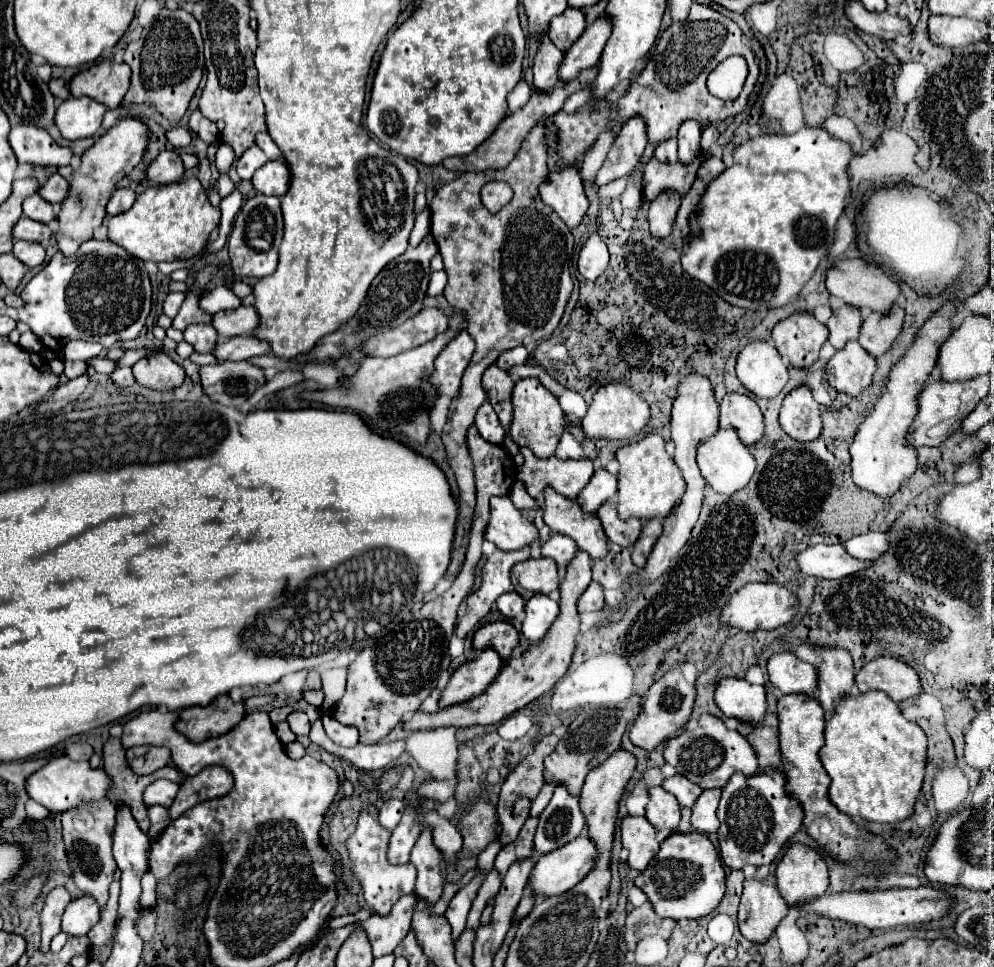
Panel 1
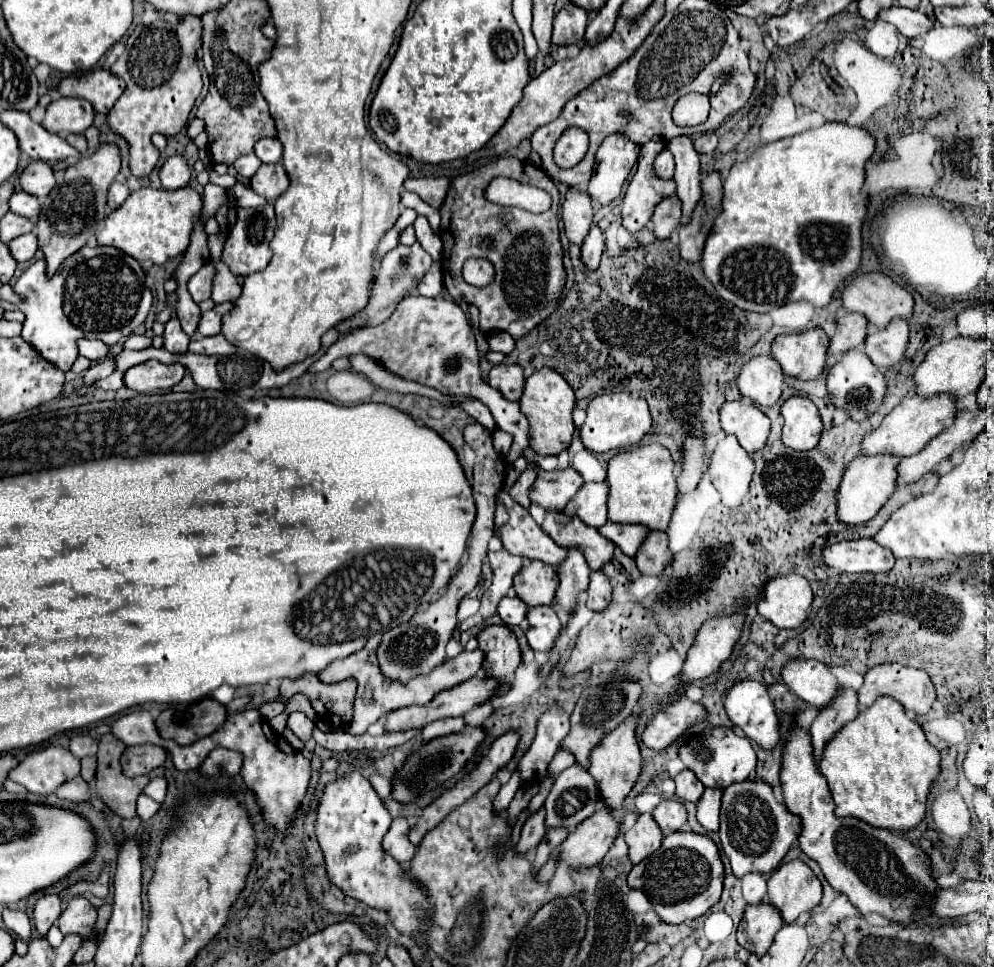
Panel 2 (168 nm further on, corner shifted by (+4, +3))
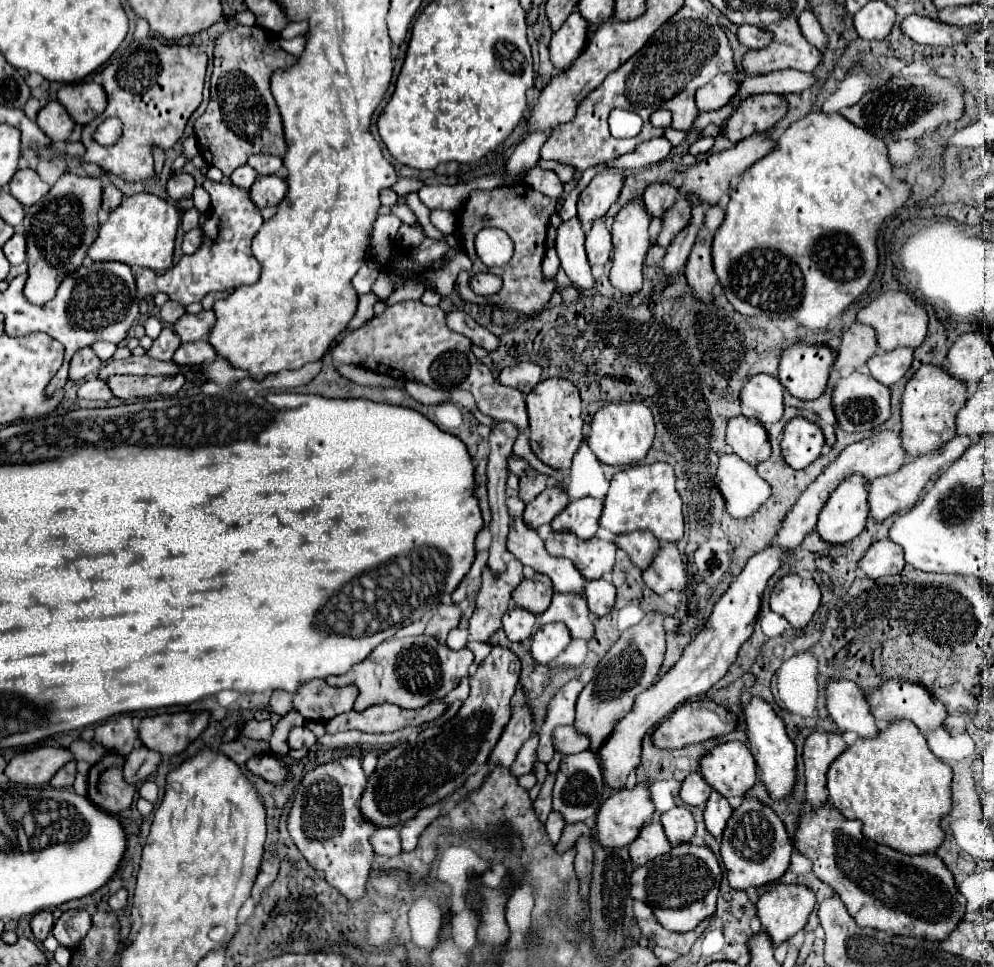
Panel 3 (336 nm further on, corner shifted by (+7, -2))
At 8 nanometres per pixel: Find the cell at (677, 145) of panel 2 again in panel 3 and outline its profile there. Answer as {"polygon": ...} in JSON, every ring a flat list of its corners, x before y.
{"polygon":[[692,200,692,222,678,234,678,238,674,238,674,242,666,250,664,264,662,264,664,276,672,278,684,270,684,264,690,256,694,238,696,238,698,230,702,228,702,222,704,222,704,206,702,206,702,202]]}

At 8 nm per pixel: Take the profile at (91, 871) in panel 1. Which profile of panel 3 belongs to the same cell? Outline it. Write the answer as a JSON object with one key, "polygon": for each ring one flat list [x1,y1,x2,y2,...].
{"polygon":[[68,762,68,766,62,766,62,770,58,770,58,774,54,774,54,778,50,780,50,786,70,788,74,782,74,774,76,774,76,762]]}

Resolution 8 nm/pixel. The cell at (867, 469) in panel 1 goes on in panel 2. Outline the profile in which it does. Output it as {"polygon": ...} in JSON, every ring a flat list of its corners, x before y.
{"polygon":[[861,453,855,455,845,467,841,487,837,491,837,517,847,525,861,525,873,519,897,487,899,461,901,457,889,457,889,453,877,457,861,457]]}

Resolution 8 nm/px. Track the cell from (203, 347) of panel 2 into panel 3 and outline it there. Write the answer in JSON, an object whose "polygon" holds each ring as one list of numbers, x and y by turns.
{"polygon":[[196,340,190,344,180,344,172,360,176,364,206,364,216,360,216,352,208,340]]}

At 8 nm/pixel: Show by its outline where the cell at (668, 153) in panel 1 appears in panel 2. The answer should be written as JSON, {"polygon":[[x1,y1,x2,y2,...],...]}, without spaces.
{"polygon":[[663,149,661,153,657,153,657,157,655,157,655,173,661,179,667,179,667,177,673,177,673,169,675,169,675,163,673,163,671,151]]}

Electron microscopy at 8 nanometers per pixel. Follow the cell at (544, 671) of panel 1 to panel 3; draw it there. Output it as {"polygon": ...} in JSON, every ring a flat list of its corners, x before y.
{"polygon":[[434,700,422,708,406,710,396,704,374,704,362,712,350,710,346,714,340,714,338,718,332,718,326,722,326,732,342,732,342,730,360,730,360,732,394,732,408,726,420,726,426,722,432,722,442,716,446,710,446,704,442,700]]}

